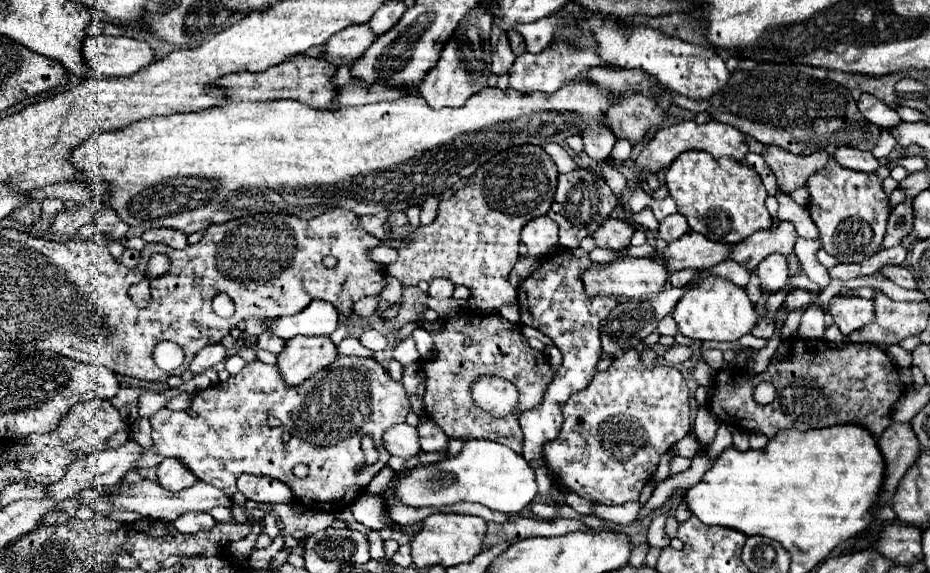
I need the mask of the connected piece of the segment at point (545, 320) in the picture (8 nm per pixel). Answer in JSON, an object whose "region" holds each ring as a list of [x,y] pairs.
{"region":[[[561,248],[561,250],[555,250],[555,252],[547,254],[545,258],[541,256],[541,264],[537,266],[537,272],[533,272],[533,276],[529,276],[529,280],[521,282],[521,286],[517,290],[517,304],[519,304],[519,312],[521,312],[521,324],[537,328],[543,334],[551,336],[553,342],[557,342],[555,346],[563,354],[563,364],[561,364],[561,368],[557,372],[555,380],[551,382],[543,402],[537,408],[533,408],[533,410],[521,412],[521,416],[519,416],[519,424],[521,424],[523,436],[525,436],[523,458],[533,468],[543,464],[543,460],[541,460],[541,446],[547,440],[553,440],[559,434],[559,428],[561,428],[561,422],[563,422],[559,406],[573,392],[583,390],[591,382],[591,378],[595,376],[595,366],[597,366],[599,356],[601,356],[601,350],[599,350],[599,322],[605,316],[609,316],[609,312],[619,304],[619,300],[615,296],[585,296],[585,288],[581,288],[581,268],[593,268],[593,264],[597,264],[597,262],[593,262],[583,248]]]}

